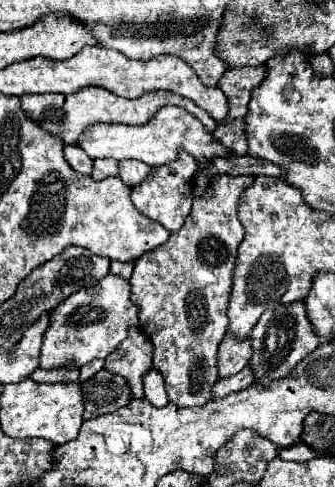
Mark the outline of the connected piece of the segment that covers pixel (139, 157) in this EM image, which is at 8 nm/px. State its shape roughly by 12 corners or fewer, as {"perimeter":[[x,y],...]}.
{"perimeter":[[181,107],[139,127],[99,123],[77,145],[91,157],[161,167],[231,153]]}

